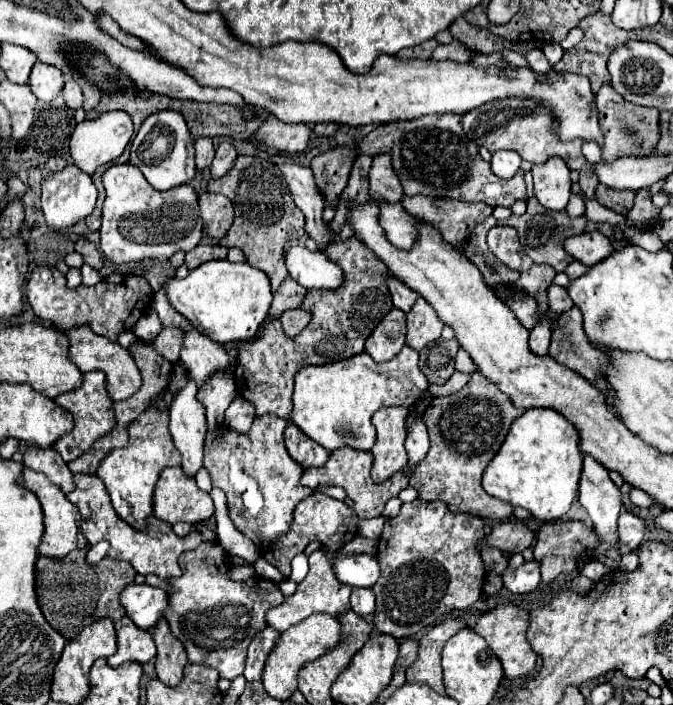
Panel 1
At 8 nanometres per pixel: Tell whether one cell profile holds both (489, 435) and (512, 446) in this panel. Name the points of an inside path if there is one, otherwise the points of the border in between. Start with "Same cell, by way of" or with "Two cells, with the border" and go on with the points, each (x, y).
Two cells, with the border (501, 500), (489, 495), (483, 489), (483, 473), (501, 448), (503, 441), (505, 441), (512, 422), (519, 418), (519, 415), (522, 415), (524, 410)

